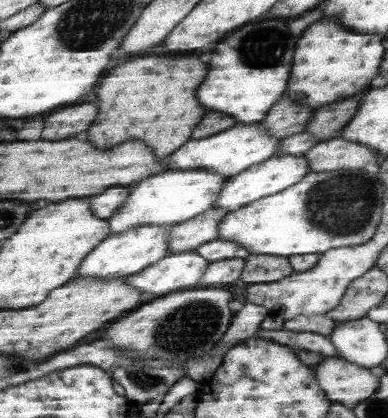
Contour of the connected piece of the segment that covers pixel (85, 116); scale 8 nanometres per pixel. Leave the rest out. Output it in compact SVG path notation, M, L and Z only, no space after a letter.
M93 103L59 109L43 121L45 125L41 131L41 139L61 141L61 139L75 137L81 131L87 131L87 127L93 123L95 115L97 115L97 107Z

